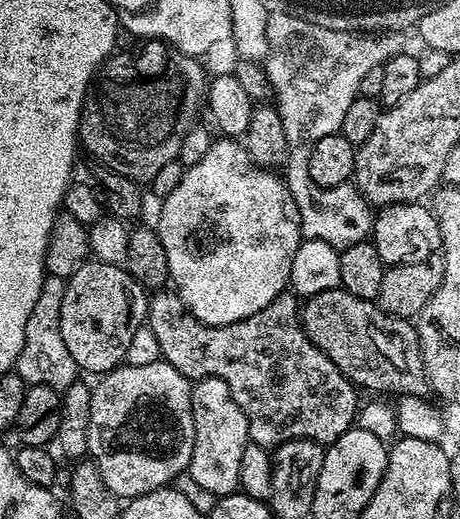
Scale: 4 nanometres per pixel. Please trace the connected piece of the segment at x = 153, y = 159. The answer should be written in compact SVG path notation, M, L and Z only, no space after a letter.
M145 41L142 42L142 47L138 51L121 51L109 56L108 59L102 63L93 77L92 83L89 84L89 89L85 93L85 104L81 106L81 126L79 128L79 139L85 147L98 159L102 168L108 169L115 174L121 174L123 177L131 178L138 185L152 184L155 173L159 173L159 169L163 169L163 165L168 163L178 162L181 154L181 146L183 145L183 137L187 137L187 133L198 122L197 114L202 114L203 104L207 99L207 74L201 68L202 60L200 58L185 55L178 51L176 47L169 46L164 41Z

